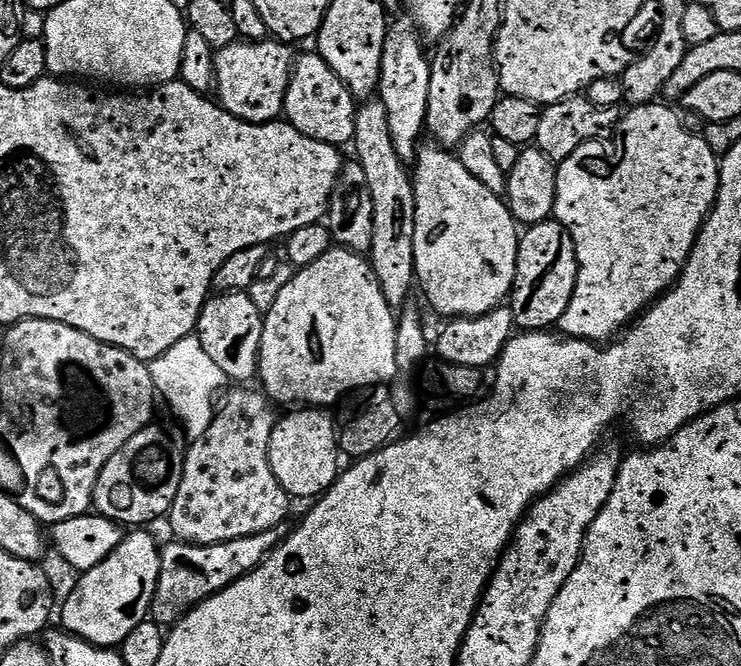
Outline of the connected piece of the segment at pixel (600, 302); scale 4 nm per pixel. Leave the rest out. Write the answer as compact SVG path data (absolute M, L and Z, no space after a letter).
M653 102L625 111L610 138L578 146L556 169L554 218L570 234L580 267L572 301L558 325L565 337L593 342L619 337L680 279L692 248L700 239L700 230L716 206L720 160L706 146L703 135L695 136L684 128L672 108L675 107L664 102Z

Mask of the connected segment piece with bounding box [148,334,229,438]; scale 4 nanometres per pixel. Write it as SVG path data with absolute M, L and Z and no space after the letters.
M193 334L180 342L174 342L174 346L166 350L166 354L154 358L148 364L148 369L156 387L157 397L163 403L164 400L168 403L168 408L172 411L173 418L180 423L181 430L188 435L188 438L202 435L212 421L214 405L225 391L224 384L227 385L229 379L226 374L222 374L222 370L218 370L218 366L210 359L210 354L206 354L200 337Z

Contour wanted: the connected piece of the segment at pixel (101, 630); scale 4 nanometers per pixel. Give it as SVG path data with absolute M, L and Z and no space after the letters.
M148 530L129 531L110 558L98 562L98 566L77 579L80 581L64 600L64 609L58 612L58 620L60 616L64 623L61 624L63 631L98 648L115 649L134 626L149 619L158 586L161 551L161 545L156 545Z

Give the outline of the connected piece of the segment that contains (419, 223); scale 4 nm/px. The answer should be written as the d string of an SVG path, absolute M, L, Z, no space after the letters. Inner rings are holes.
M439 146L421 147L415 153L414 191L416 217L414 218L414 262L419 291L424 291L428 304L444 318L484 316L501 307L509 299L516 277L516 259L520 236L516 219L501 197L495 196L466 166L459 155Z

